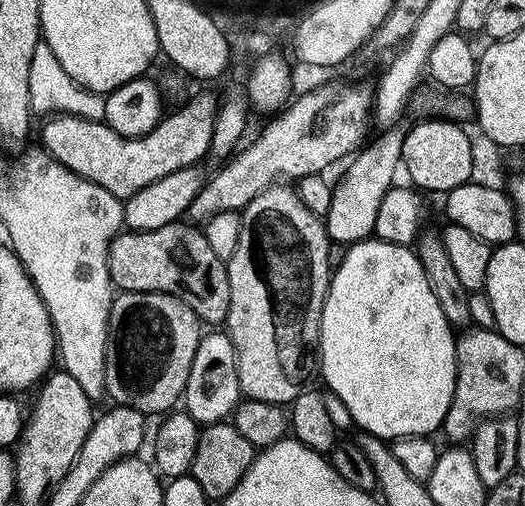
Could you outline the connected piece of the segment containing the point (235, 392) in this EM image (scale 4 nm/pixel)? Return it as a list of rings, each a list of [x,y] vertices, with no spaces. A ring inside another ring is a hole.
[[[211,329],[202,336],[197,345],[197,353],[193,353],[193,365],[189,369],[189,381],[183,390],[182,406],[200,425],[222,423],[232,418],[233,412],[241,402],[239,390],[239,370],[237,369],[237,353],[230,335],[223,329]]]

